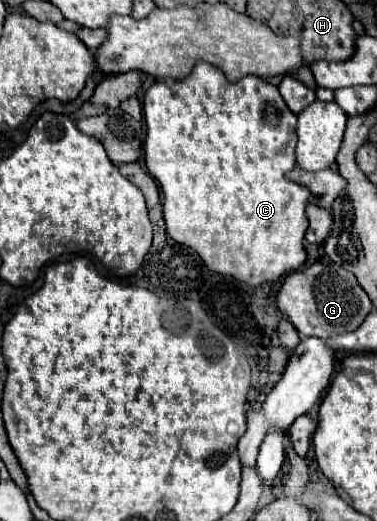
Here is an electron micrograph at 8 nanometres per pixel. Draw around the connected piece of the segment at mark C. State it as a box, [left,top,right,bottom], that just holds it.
[144,62,310,286]

